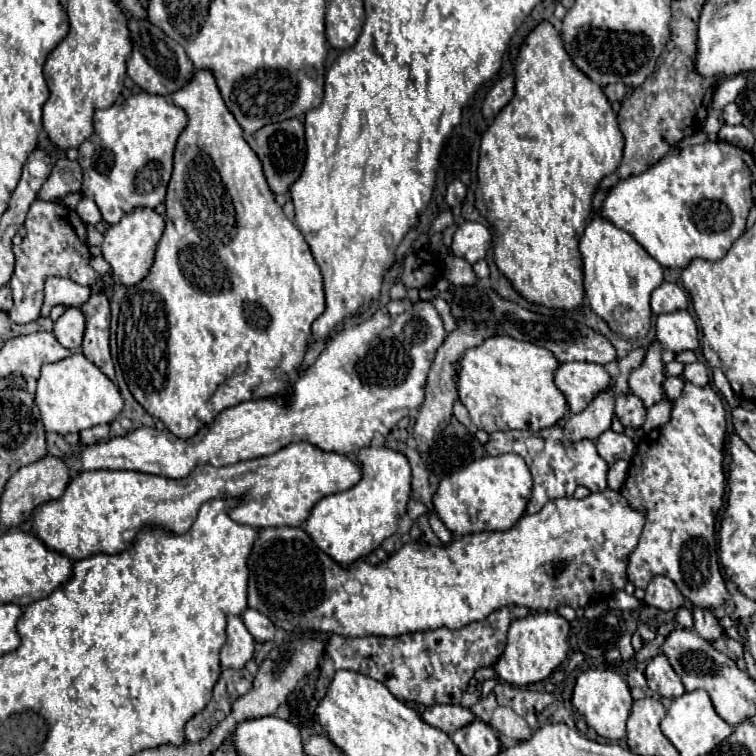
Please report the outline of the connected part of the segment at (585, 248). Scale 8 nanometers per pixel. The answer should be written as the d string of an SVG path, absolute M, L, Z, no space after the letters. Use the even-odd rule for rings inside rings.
M594 214L580 238L580 254L584 262L584 290L590 308L606 320L620 338L636 342L650 328L650 294L660 286L662 266L624 230Z

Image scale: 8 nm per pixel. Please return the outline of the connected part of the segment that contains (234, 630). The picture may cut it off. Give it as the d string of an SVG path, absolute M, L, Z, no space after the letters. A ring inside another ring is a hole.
M228 616L226 644L220 652L220 662L226 668L242 668L254 656L254 638L240 616Z

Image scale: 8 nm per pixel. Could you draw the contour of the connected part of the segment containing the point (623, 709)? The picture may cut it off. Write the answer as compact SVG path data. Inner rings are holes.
M588 670L580 674L574 686L572 704L598 736L606 740L620 740L626 736L626 718L630 714L632 696L628 684L614 670Z

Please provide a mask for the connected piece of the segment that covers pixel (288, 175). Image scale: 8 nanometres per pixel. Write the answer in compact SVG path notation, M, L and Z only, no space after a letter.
M290 118L284 122L268 124L254 134L246 136L246 142L256 152L262 162L266 182L274 194L286 194L290 186L300 178L304 162L306 162L306 140L304 140L304 124L298 118Z

